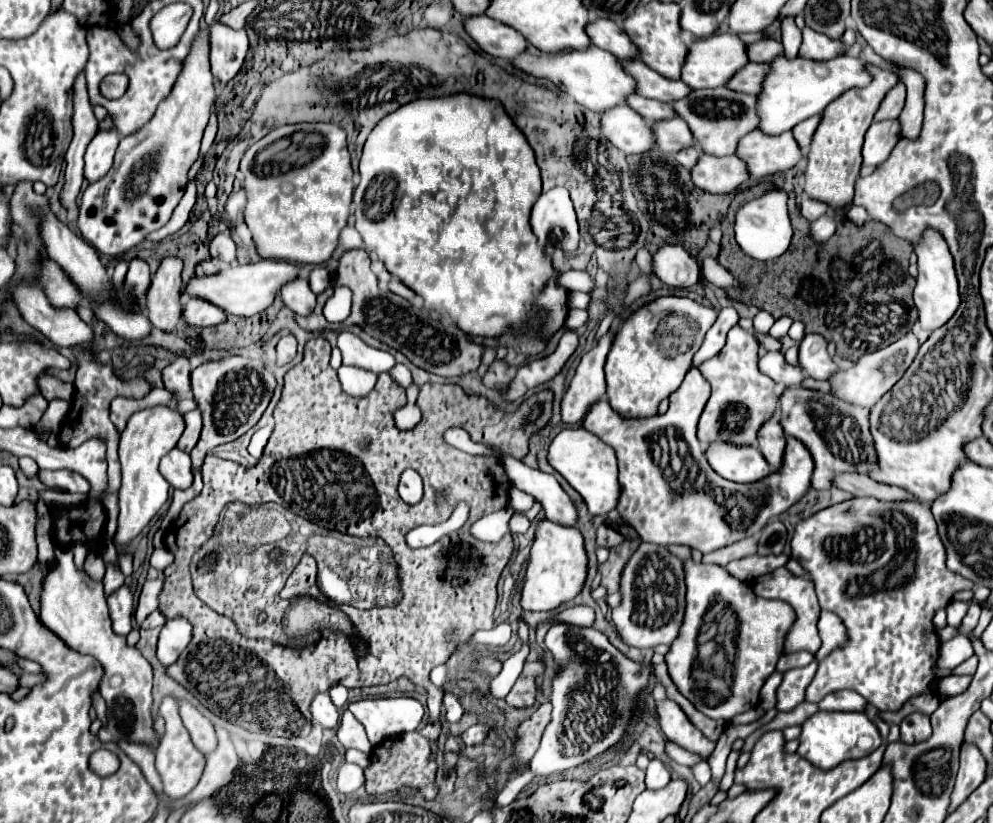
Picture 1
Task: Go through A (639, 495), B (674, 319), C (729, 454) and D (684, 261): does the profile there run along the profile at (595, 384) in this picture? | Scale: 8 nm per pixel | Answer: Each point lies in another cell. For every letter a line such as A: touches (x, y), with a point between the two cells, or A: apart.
A: touches (591, 408)
B: touches (604, 365)
C: apart
D: apart

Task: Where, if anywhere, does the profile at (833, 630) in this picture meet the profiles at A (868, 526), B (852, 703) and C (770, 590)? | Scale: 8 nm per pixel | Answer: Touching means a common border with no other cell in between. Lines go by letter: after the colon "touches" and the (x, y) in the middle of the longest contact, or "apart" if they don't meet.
A: touches (844, 626)
B: apart
C: touches (818, 632)

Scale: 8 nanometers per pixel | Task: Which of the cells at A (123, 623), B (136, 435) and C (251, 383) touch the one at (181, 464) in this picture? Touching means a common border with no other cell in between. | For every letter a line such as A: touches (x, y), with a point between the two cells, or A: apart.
A: apart
B: touches (159, 464)
C: touches (192, 474)

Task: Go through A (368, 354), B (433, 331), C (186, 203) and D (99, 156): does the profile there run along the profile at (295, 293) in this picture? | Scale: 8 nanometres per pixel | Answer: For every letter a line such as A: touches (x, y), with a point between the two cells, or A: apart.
A: apart
B: touches (311, 312)
C: apart
D: apart

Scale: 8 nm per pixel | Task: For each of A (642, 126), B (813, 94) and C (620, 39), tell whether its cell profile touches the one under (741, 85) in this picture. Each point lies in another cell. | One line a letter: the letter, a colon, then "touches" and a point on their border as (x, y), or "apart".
A: apart
B: touches (765, 78)
C: apart

